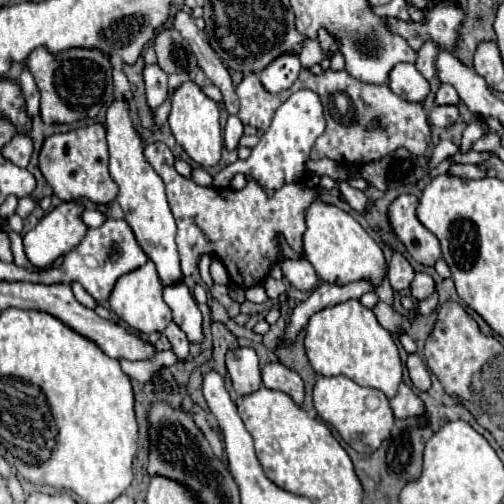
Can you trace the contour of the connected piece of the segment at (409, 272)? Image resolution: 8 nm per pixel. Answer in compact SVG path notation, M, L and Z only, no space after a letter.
M394 254L388 278L390 278L390 284L394 290L404 290L410 286L412 278L414 278L414 270L406 258L402 258L400 254Z

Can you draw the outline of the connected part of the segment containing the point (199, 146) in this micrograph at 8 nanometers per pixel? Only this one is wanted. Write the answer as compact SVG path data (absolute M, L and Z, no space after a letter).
M184 82L180 84L172 94L172 110L168 116L170 130L176 138L176 142L188 152L188 156L202 164L204 168L216 166L220 160L222 150L222 136L220 136L220 108L218 104L208 98L202 88L196 82Z

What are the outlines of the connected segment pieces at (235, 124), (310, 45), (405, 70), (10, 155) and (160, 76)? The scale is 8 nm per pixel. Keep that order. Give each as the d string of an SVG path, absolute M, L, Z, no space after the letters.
M230 116L228 122L226 122L226 134L224 134L224 144L226 148L236 148L238 146L238 140L242 138L244 134L244 124L238 116Z
M304 40L302 42L302 50L300 50L298 56L300 56L302 66L308 66L308 68L322 62L322 50L318 48L316 40Z
M400 62L392 68L388 86L392 88L392 92L398 92L398 96L414 102L422 102L430 92L428 80L414 68L414 64L408 62Z
M16 134L4 148L2 148L2 156L8 158L10 162L14 162L20 168L28 166L28 160L32 156L32 140L28 134Z
M146 64L144 82L146 82L148 106L152 110L156 110L168 98L168 74L162 72L162 68L158 68L158 64Z

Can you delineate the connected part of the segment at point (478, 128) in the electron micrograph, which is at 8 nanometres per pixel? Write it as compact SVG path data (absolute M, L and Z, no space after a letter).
M470 122L464 130L464 136L462 136L462 144L460 144L460 152L462 154L468 154L468 148L472 148L472 144L482 138L484 134L488 132L488 128L484 124L476 124L476 122Z

